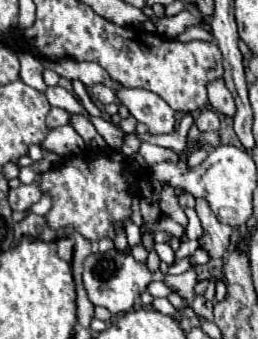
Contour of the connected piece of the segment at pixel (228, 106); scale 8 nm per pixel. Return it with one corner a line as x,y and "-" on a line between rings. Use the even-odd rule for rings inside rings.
216,80
208,84
208,100
210,106
226,116
234,116
236,114
236,102
232,98
232,92
224,86
224,80

